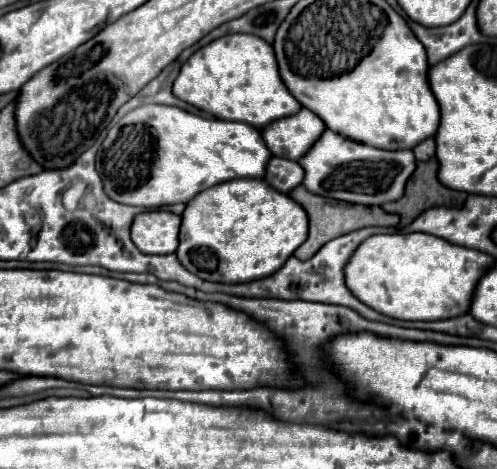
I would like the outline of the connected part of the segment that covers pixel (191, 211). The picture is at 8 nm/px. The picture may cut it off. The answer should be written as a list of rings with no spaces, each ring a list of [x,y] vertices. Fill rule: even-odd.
[[[242,178],[202,190],[196,194],[196,198],[192,198],[192,202],[186,204],[186,210],[182,212],[180,246],[176,250],[176,256],[180,258],[180,264],[198,278],[210,282],[252,282],[254,278],[270,276],[282,268],[306,238],[308,216],[296,200],[292,200],[288,194],[272,190],[272,186],[268,186],[268,182],[262,178]]]

